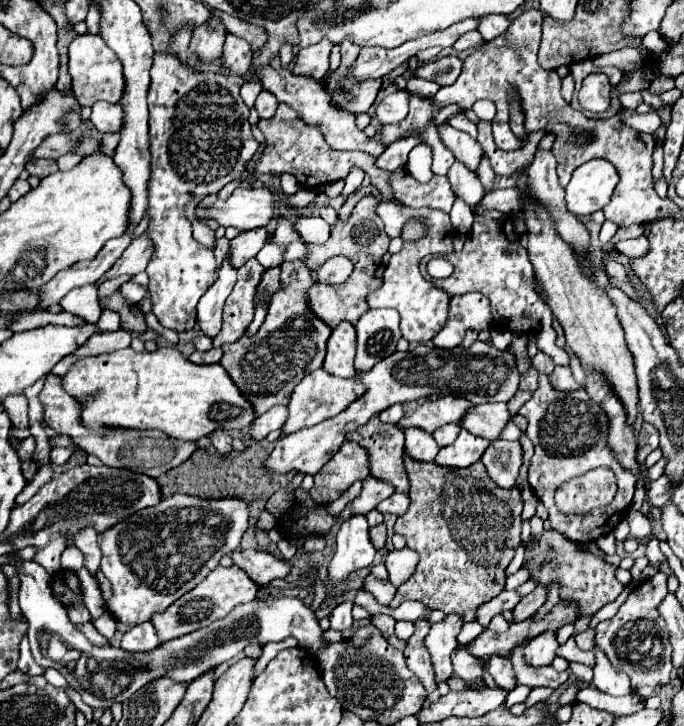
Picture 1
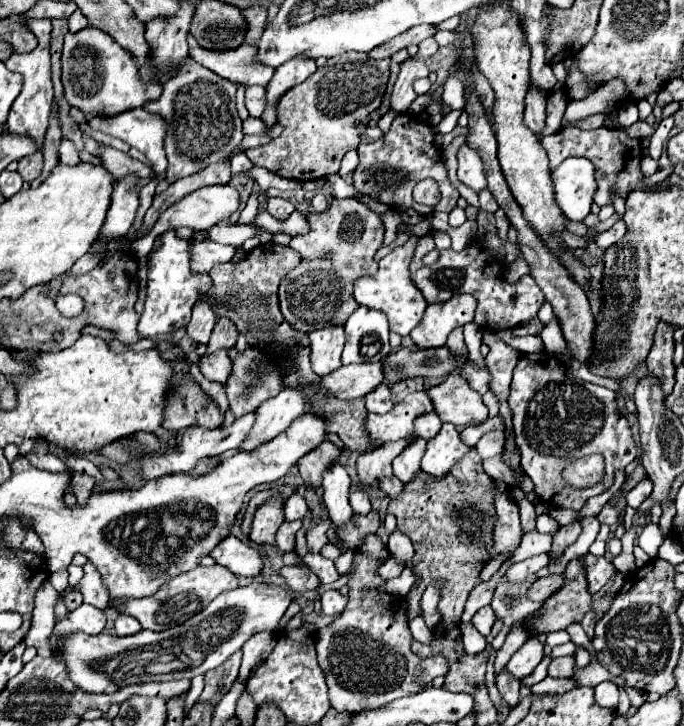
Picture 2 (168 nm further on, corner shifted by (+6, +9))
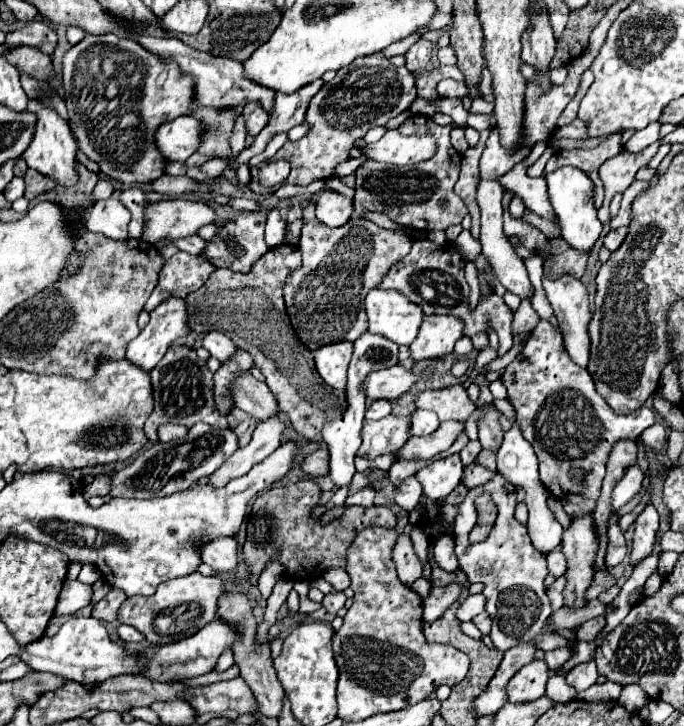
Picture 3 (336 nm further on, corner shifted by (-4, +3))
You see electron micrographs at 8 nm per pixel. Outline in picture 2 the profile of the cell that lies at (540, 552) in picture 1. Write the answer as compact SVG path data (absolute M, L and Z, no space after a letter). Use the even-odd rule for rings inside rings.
M586 554L584 562L586 562L586 572L588 572L588 590L590 594L596 594L608 584L610 576L614 574L614 566L606 558L598 558L592 554Z

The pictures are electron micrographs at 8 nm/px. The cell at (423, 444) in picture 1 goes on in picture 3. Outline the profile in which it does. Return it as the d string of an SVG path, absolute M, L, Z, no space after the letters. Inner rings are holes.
M408 476L400 486L398 486L398 496L394 498L396 504L400 504L404 510L412 510L422 496L422 486L416 476Z

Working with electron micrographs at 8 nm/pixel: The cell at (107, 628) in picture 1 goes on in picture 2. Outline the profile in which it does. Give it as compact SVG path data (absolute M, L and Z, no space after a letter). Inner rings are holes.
M82 604L80 608L76 608L74 612L70 612L64 620L58 620L54 626L54 634L56 636L70 636L76 632L84 632L84 634L100 634L100 630L104 630L106 626L106 616L102 610L90 606L90 604Z

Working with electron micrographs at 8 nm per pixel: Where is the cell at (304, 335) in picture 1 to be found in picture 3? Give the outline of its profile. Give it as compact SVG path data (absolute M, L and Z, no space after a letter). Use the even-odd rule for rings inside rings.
M250 418L250 420L246 420L246 422L240 422L240 424L234 428L234 432L238 434L240 446L246 446L246 444L250 442L252 432L254 432L254 428L256 428L256 424L258 424L258 420L256 420L256 418Z

